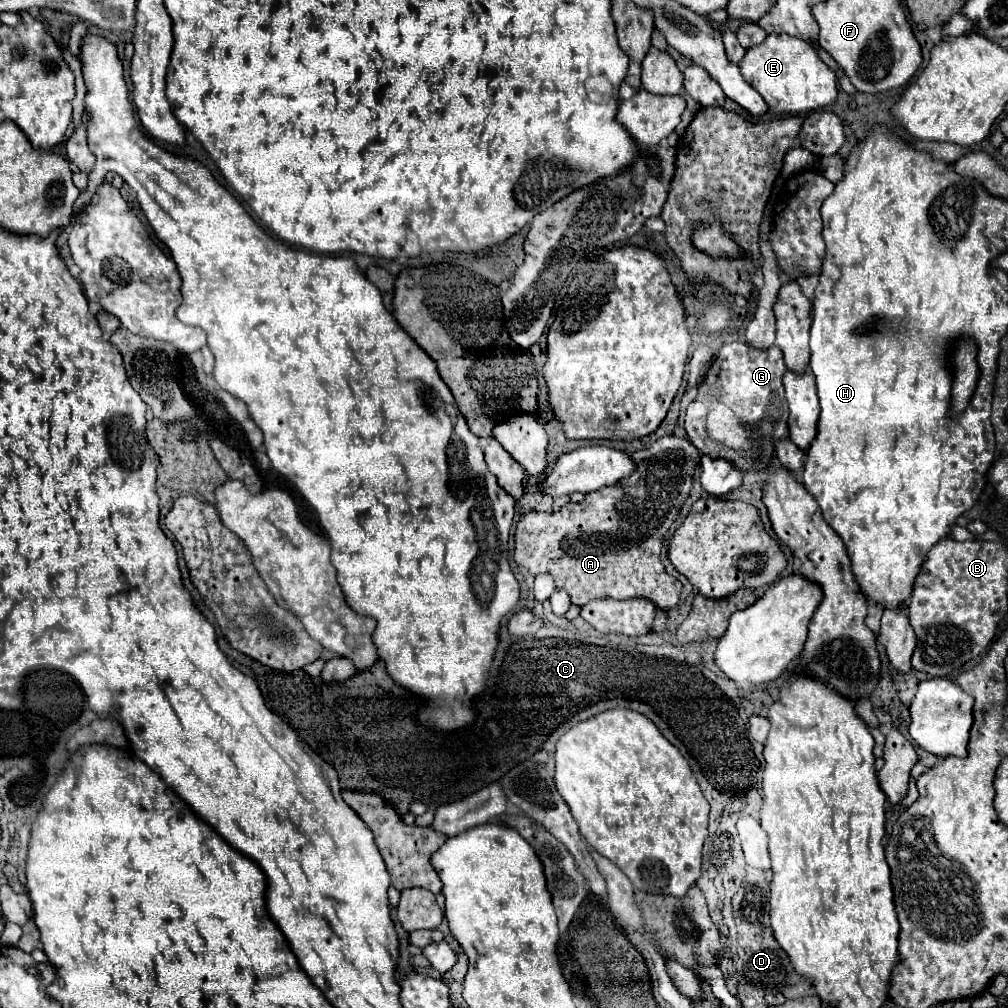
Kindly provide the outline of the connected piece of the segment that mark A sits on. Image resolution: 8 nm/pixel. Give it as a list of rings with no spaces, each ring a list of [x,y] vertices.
[[[662,437],[650,447],[636,451],[632,455],[638,469],[632,477],[626,477],[614,487],[604,487],[594,493],[588,493],[582,503],[568,503],[556,513],[530,511],[522,515],[516,525],[514,535],[514,561],[524,567],[530,575],[550,573],[554,577],[556,589],[564,589],[570,595],[570,601],[578,607],[590,603],[592,599],[612,597],[612,599],[632,599],[644,597],[652,601],[658,609],[670,611],[678,605],[682,583],[670,577],[662,563],[660,551],[666,533],[676,523],[682,503],[690,495],[692,475],[700,459],[700,451],[682,437]]]

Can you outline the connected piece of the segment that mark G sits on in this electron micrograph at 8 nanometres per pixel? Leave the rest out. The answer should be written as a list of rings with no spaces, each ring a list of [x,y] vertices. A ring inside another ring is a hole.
[[[748,345],[722,349],[706,373],[704,383],[698,387],[696,401],[688,405],[684,423],[688,439],[712,459],[724,457],[744,471],[764,471],[774,459],[772,445],[762,445],[762,451],[758,451],[754,459],[746,459],[744,453],[754,447],[752,437],[760,437],[756,431],[760,431],[768,441],[786,437],[788,403],[782,387],[782,377],[786,371],[788,369],[784,365],[782,353],[776,345],[766,351],[758,351]],[[750,419],[756,421],[750,429],[746,429],[746,423],[750,423]]]

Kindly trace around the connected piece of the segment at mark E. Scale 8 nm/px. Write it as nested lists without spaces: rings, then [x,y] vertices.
[[[772,33],[764,43],[746,51],[738,63],[746,83],[750,83],[766,101],[770,113],[804,113],[826,107],[836,101],[836,75],[818,57],[818,53],[806,41],[786,35]]]

